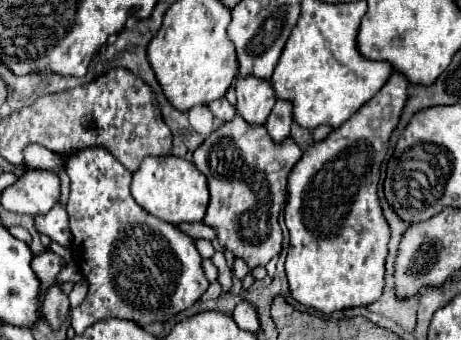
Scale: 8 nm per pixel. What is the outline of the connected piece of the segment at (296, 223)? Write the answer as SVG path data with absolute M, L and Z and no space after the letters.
M394 71L386 85L366 103L350 121L334 129L324 141L314 143L304 151L302 159L294 165L288 177L288 205L286 227L290 231L290 251L286 257L286 275L290 291L296 301L320 311L334 313L342 309L368 307L382 297L390 227L382 213L378 199L380 165L388 151L388 139L396 129L402 109L406 105L408 79L400 71Z

